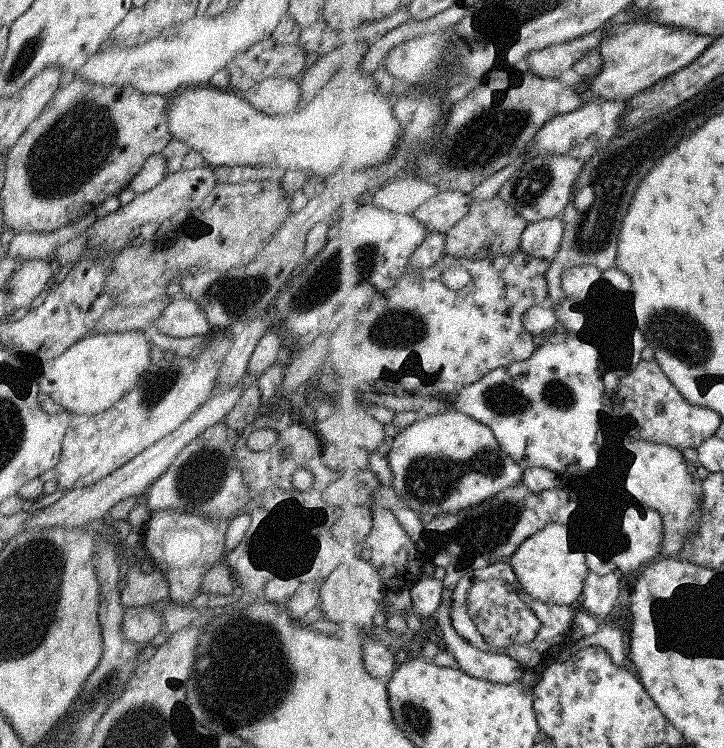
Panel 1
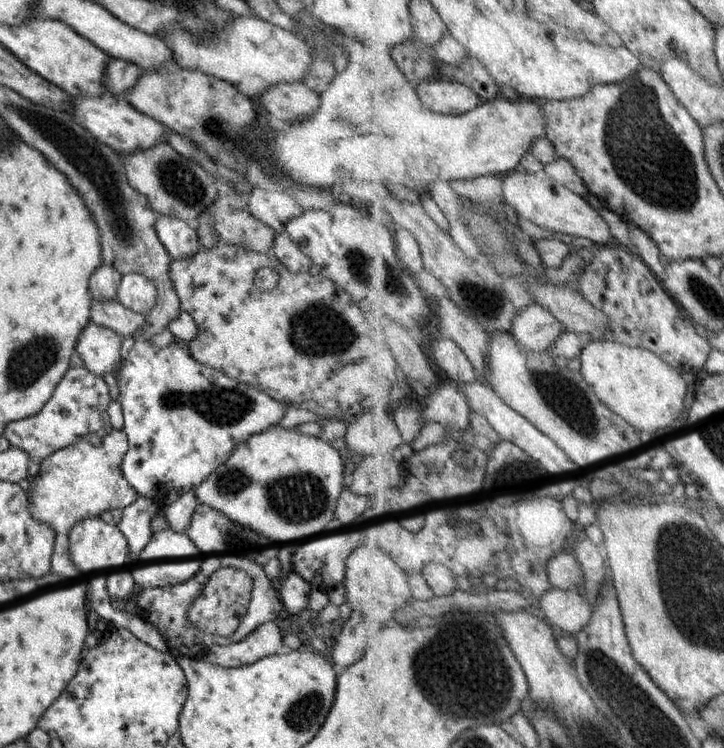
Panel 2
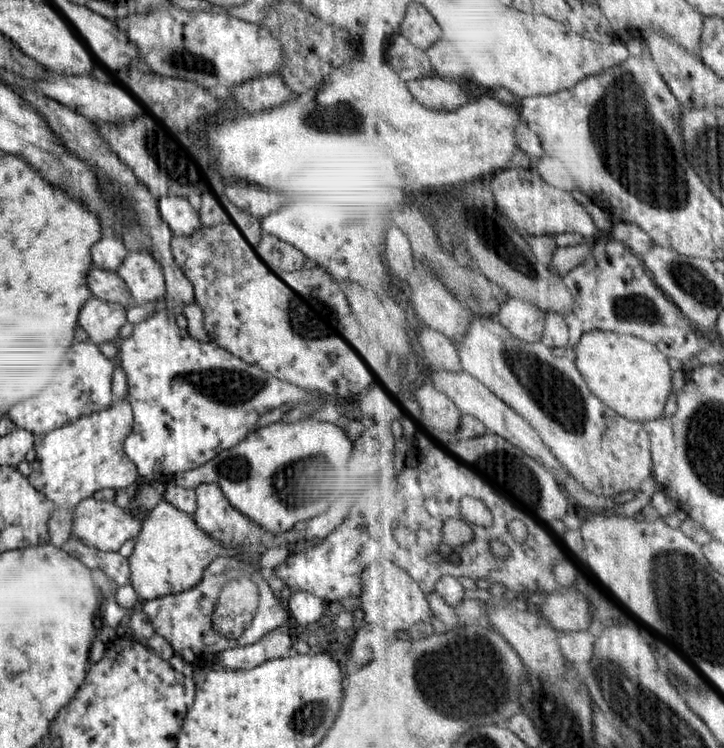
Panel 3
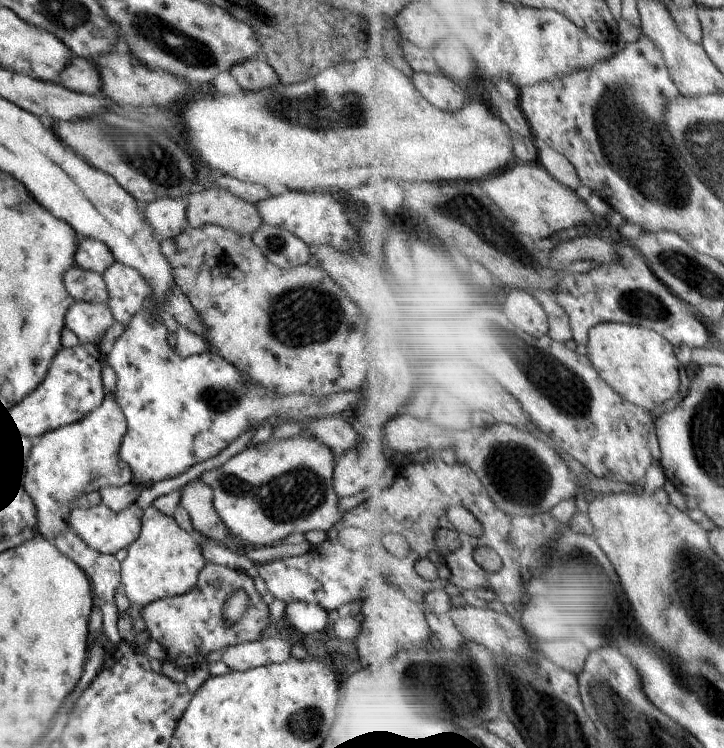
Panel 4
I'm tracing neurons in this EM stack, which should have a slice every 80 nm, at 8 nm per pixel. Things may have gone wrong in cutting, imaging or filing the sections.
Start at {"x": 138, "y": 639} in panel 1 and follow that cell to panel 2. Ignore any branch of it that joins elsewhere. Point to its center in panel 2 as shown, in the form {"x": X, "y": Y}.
{"x": 567, "y": 610}

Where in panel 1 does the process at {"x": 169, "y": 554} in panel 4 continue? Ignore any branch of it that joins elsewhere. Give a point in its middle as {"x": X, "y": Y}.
{"x": 550, "y": 565}

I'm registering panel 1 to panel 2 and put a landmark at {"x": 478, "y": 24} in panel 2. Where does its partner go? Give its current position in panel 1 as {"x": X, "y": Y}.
{"x": 246, "y": 19}

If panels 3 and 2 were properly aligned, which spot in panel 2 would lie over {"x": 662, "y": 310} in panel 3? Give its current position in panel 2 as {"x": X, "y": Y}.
{"x": 672, "y": 318}

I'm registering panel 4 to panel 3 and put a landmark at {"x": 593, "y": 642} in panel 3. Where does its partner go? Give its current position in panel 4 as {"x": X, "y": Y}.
{"x": 583, "y": 652}

